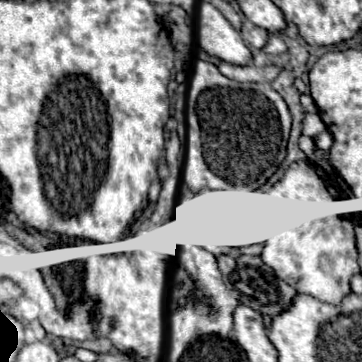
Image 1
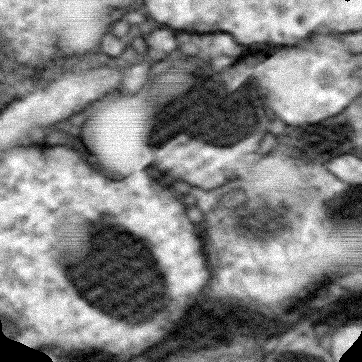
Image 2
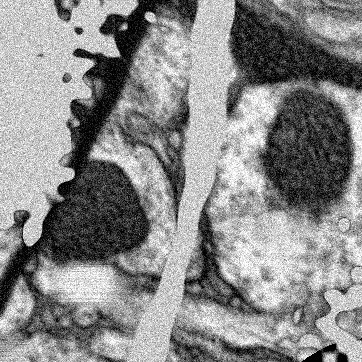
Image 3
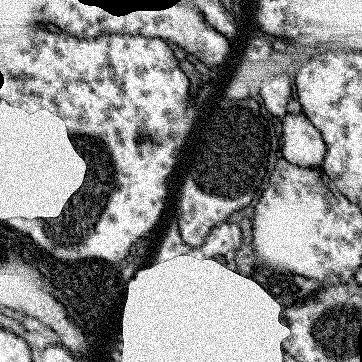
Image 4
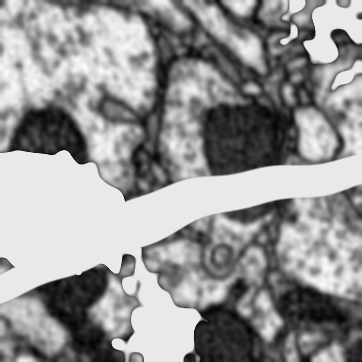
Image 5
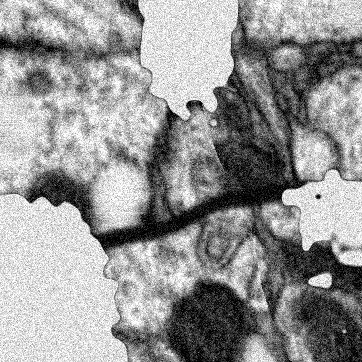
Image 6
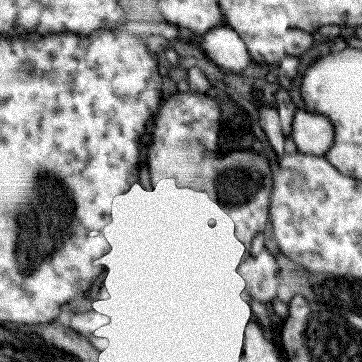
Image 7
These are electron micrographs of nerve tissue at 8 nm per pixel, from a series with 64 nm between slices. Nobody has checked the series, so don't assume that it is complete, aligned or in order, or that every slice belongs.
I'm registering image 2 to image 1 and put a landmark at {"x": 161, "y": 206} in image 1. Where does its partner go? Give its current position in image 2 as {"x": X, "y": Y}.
{"x": 208, "y": 220}

